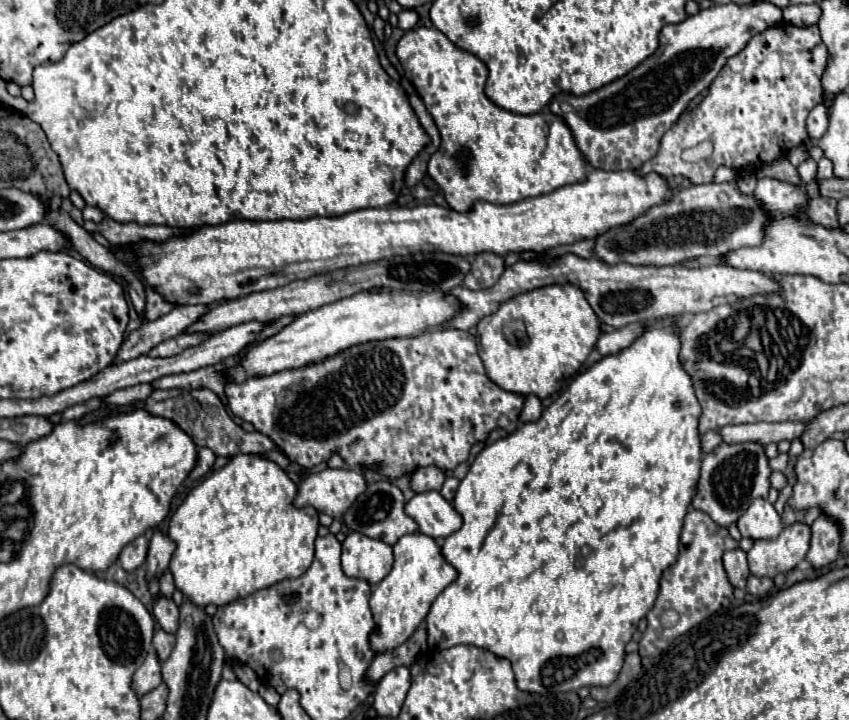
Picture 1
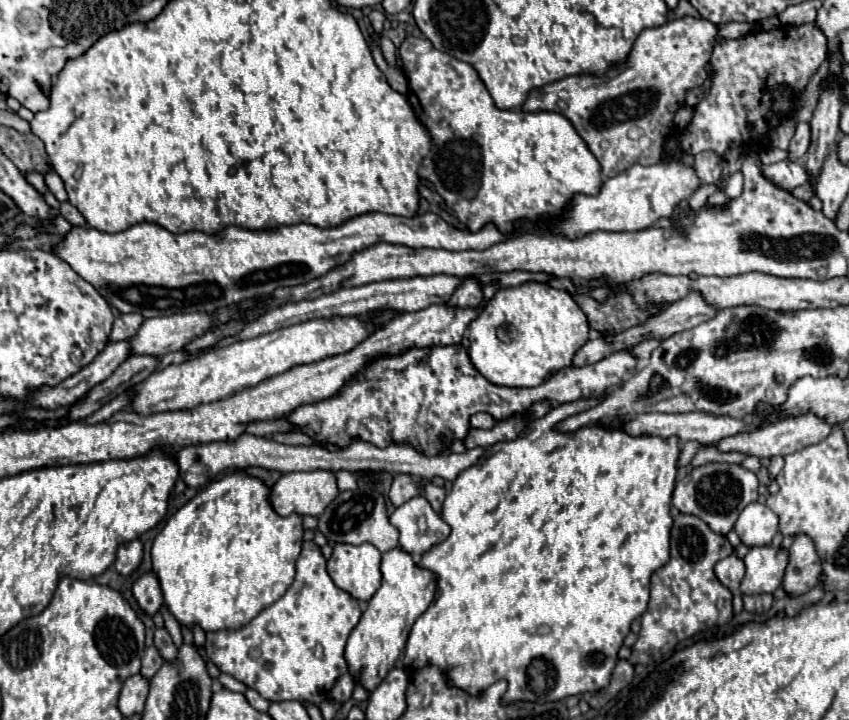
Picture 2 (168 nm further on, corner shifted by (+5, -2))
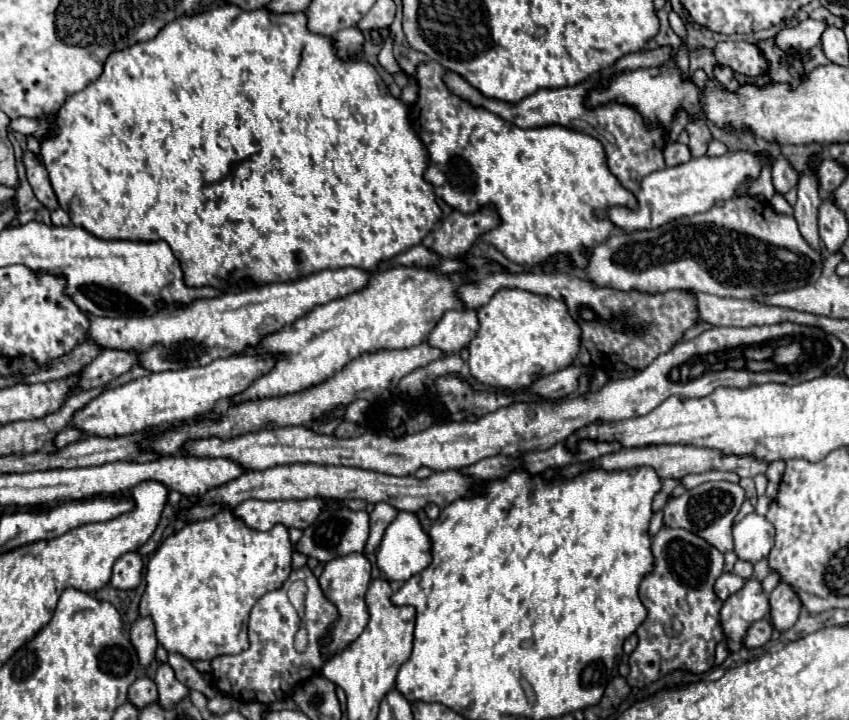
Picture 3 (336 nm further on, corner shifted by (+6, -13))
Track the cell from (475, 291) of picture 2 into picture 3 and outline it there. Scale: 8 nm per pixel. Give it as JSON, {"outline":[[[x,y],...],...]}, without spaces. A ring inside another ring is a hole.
{"outline":[[[449,310],[429,334],[427,344],[445,352],[445,356],[451,356],[469,346],[477,328],[479,322],[475,310]]]}

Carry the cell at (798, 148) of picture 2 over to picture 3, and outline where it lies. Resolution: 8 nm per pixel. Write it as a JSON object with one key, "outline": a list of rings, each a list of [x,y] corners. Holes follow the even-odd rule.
{"outline":[[[777,156],[773,160],[771,172],[773,172],[773,186],[777,188],[777,194],[785,194],[797,186],[797,172],[791,168],[785,156]]]}

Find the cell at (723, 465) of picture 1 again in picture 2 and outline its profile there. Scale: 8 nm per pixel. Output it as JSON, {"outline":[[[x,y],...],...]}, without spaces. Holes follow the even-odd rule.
{"outline":[[[704,463],[700,467],[694,467],[686,477],[682,477],[676,483],[672,505],[682,511],[700,517],[710,525],[710,529],[718,535],[726,535],[742,509],[758,499],[758,477],[744,469],[742,465],[728,465],[728,463]]]}

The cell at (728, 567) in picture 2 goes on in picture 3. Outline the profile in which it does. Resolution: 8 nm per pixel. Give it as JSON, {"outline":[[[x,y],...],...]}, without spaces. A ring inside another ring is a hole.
{"outline":[[[725,572],[725,574],[721,574],[721,576],[717,578],[717,582],[715,582],[715,592],[717,592],[717,596],[719,596],[721,600],[727,600],[731,594],[739,592],[739,590],[743,588],[743,584],[745,584],[743,578],[739,578],[739,576],[731,574],[731,572]]]}

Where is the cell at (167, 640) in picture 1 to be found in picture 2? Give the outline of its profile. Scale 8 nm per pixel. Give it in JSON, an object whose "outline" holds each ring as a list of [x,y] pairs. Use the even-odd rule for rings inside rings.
{"outline":[[[152,645],[152,647],[148,647],[148,649],[144,651],[144,655],[142,655],[142,669],[140,669],[140,673],[142,673],[144,677],[152,679],[152,675],[162,667],[162,663],[164,663],[164,659],[162,659],[160,651]]]}

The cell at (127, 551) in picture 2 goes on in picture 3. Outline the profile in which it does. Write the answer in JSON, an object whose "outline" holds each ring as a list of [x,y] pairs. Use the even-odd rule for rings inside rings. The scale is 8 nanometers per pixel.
{"outline":[[[129,552],[115,562],[111,586],[119,590],[133,590],[141,584],[141,578],[143,578],[143,560],[137,552]]]}

